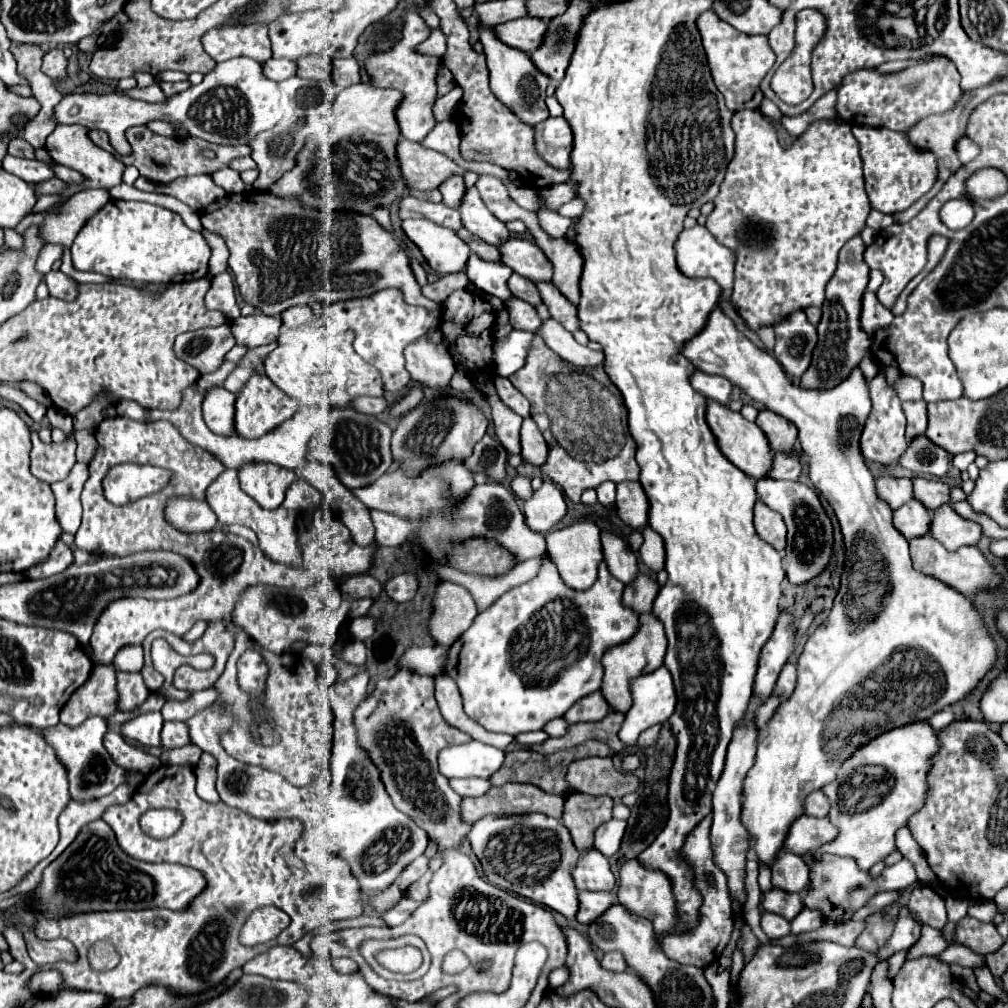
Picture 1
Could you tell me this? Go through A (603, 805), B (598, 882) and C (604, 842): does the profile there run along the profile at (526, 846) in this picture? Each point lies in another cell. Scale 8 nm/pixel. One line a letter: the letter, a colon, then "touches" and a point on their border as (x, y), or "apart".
A: touches (571, 836)
B: touches (571, 873)
C: apart

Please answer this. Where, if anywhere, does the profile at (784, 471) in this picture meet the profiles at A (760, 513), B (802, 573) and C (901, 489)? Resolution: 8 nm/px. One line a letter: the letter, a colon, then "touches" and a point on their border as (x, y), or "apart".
A: apart
B: touches (781, 479)
C: apart

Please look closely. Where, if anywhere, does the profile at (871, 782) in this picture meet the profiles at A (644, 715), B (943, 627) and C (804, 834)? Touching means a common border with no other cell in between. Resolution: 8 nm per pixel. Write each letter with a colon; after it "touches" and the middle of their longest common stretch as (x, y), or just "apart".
A: apart
B: touches (865, 743)
C: touches (830, 840)

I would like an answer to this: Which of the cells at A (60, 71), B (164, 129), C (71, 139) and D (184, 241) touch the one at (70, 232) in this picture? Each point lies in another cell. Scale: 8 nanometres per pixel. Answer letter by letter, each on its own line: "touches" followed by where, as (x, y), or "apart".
A: apart
B: apart
C: touches (76, 194)
D: touches (89, 219)

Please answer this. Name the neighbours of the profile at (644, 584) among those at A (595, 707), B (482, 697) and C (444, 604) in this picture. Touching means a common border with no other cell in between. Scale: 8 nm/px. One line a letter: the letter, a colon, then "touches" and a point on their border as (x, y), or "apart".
A: apart
B: touches (626, 606)
C: apart

